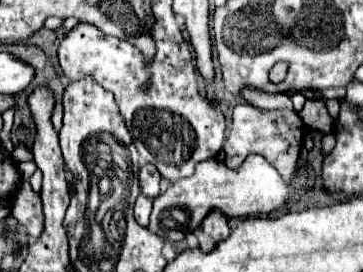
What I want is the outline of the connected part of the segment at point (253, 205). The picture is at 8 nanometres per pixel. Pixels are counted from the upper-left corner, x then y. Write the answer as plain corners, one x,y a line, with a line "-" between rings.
248,155
238,169
230,169
226,163
216,159
202,161
192,177
172,183
166,193
154,199
154,209
150,215
150,231
156,231
166,241
182,241
186,233
196,231
210,211
220,211
226,217
246,217
252,213
272,213
282,207
294,195
306,195
314,187
314,179
308,171
308,163
296,169
296,175
286,183
278,171
262,157

